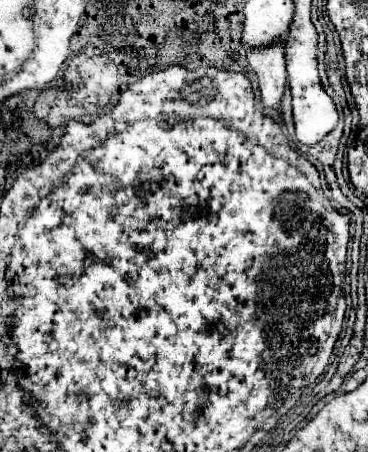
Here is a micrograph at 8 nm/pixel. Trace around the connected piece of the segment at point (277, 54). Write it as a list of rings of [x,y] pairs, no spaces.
[[[273,43],[273,47],[257,47],[257,51],[247,51],[247,61],[259,77],[263,105],[269,111],[277,111],[287,81],[283,43]]]

